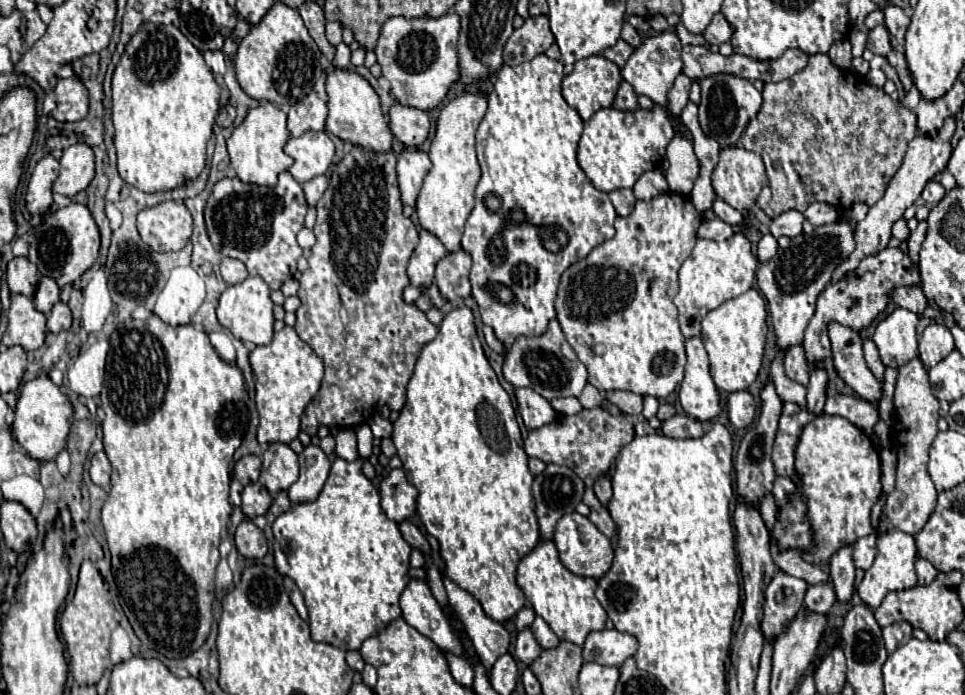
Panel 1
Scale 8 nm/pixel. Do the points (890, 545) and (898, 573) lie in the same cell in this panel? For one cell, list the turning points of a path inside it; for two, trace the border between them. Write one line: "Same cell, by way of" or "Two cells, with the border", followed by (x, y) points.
Same cell, by way of (892, 559)

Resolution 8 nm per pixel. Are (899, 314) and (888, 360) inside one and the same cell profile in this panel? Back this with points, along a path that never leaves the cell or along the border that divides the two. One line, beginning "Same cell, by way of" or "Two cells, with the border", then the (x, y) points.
Same cell, by way of (888, 348), (887, 357)

